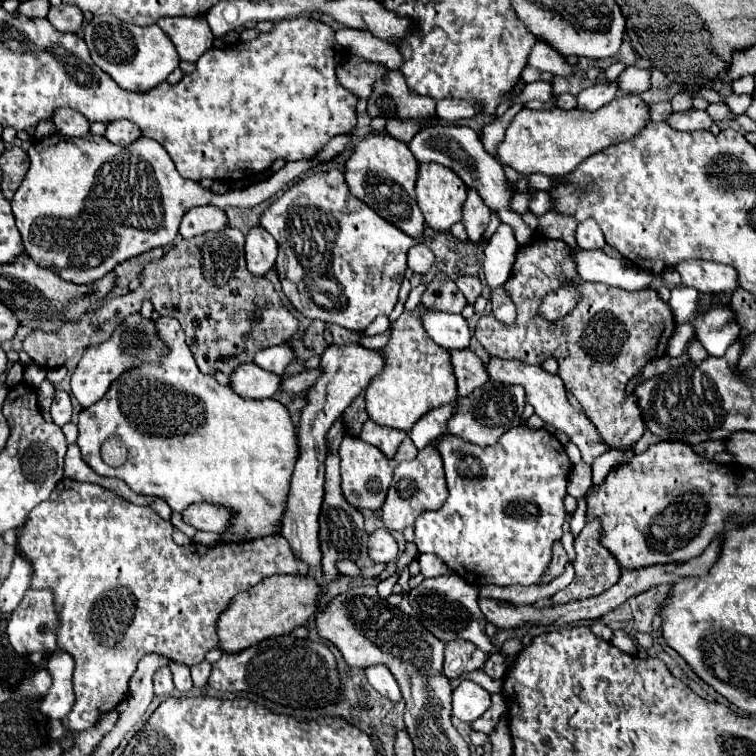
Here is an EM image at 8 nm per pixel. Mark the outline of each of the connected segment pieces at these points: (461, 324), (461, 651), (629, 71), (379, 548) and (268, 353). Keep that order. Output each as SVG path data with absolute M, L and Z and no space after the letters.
M421 312L423 326L427 334L445 350L465 350L469 348L471 330L467 320L461 314L445 314L445 312Z
M455 640L455 642L445 644L445 668L443 670L449 680L457 680L465 672L483 668L485 660L487 660L487 654L471 646L471 642Z
M627 66L619 76L617 76L617 82L619 82L619 90L623 94L639 94L639 92L645 92L651 84L651 72L649 70L643 70L643 68L637 68L637 66Z
M381 528L369 536L367 552L369 552L369 558L373 562L387 564L387 562L397 558L397 542L393 540L393 536L385 528Z
M279 344L279 346L271 346L267 350L261 350L255 360L259 362L261 368L271 370L275 374L279 374L281 378L285 378L285 368L295 362L295 354L291 344Z

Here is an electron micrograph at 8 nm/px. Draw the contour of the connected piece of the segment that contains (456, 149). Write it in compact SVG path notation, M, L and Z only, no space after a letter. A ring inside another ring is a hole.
M429 126L429 128L419 130L413 136L411 152L415 154L415 158L419 162L437 162L437 164L443 164L443 166L451 168L453 172L457 172L459 178L465 182L465 186L477 190L477 194L491 208L491 212L497 214L501 222L509 224L515 230L515 238L517 238L519 246L526 246L535 239L537 231L529 228L521 220L521 214L511 208L515 190L509 186L501 162L483 148L483 142L477 136L477 132L473 132L471 128L465 128L465 126Z

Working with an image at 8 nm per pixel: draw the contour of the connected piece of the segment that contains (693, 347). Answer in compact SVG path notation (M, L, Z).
M689 342L689 358L691 358L691 362L695 362L695 364L699 364L699 362L703 362L709 354L707 354L707 350L703 350L703 346L699 346L699 342Z

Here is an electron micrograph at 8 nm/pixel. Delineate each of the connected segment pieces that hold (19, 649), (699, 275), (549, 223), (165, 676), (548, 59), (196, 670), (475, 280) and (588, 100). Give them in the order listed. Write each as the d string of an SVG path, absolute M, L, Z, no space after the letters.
M27 590L21 604L13 610L11 620L7 624L7 636L17 654L33 654L33 652L55 652L59 650L55 628L59 626L59 618L55 612L53 592L51 590Z
M691 260L679 262L677 272L685 286L691 286L699 292L735 292L737 288L737 274L731 266L719 262L705 262L705 260Z
M549 210L547 214L543 214L539 218L539 232L551 238L559 238L567 244L577 244L575 242L575 228L577 228L577 220L573 216L561 214L557 210Z
M169 666L159 668L159 672L155 672L153 688L155 688L155 694L161 696L161 698L167 698L167 696L175 694L175 686L173 686L173 678L171 678Z
M535 42L535 46L529 52L531 56L531 66L545 70L545 72L553 72L555 76L569 76L573 74L573 68L567 64L567 60L557 54L551 46L547 46L545 42Z
M203 660L203 662L199 662L199 664L195 664L195 666L191 668L193 684L195 684L197 688L203 688L203 686L207 684L207 680L209 680L209 674L211 674L211 664L209 664L207 660Z
M459 276L455 280L455 284L459 286L459 290L463 292L463 296L467 298L467 304L473 304L477 300L477 296L481 294L481 282L479 276Z
M615 82L589 86L577 94L577 108L579 110L599 110L601 106L605 106L607 102L615 98L615 90L617 90Z

